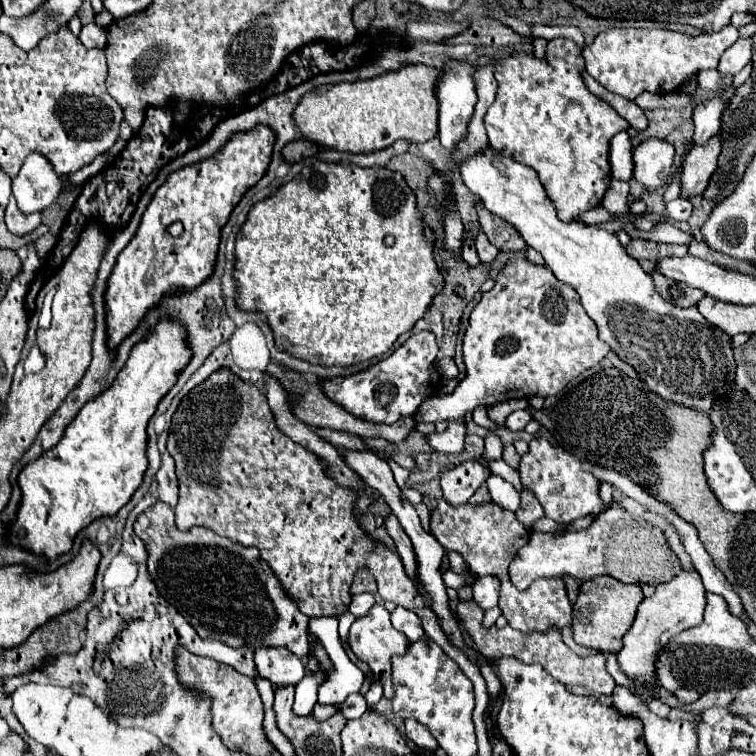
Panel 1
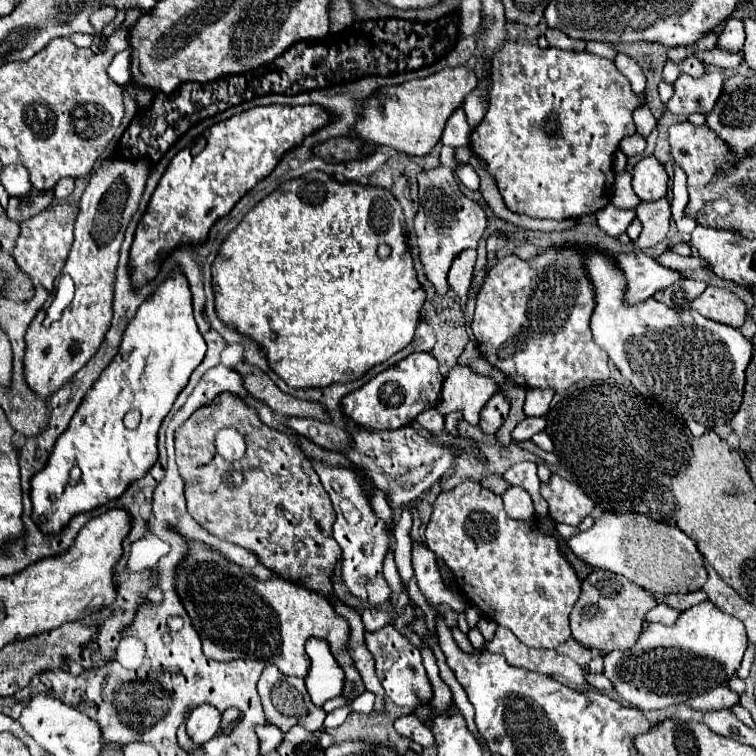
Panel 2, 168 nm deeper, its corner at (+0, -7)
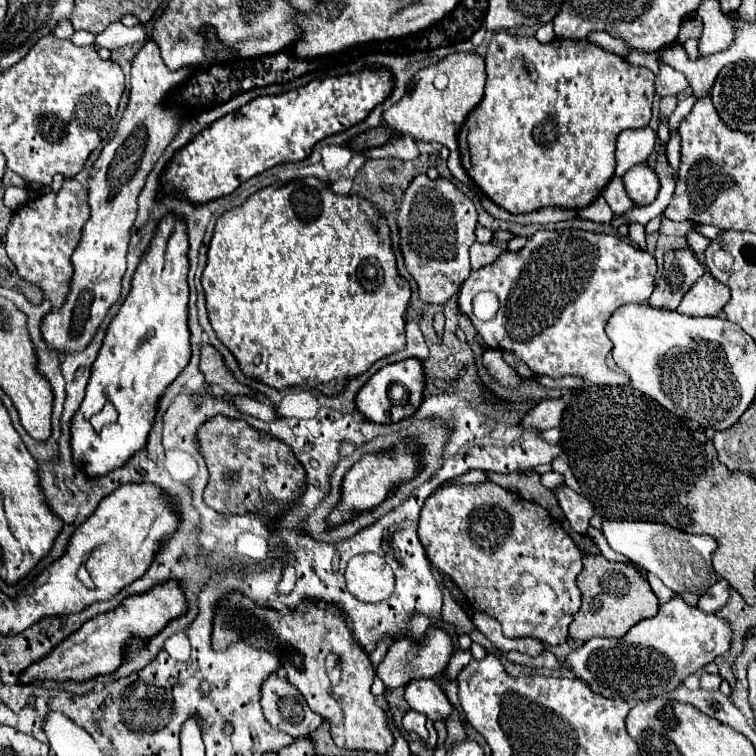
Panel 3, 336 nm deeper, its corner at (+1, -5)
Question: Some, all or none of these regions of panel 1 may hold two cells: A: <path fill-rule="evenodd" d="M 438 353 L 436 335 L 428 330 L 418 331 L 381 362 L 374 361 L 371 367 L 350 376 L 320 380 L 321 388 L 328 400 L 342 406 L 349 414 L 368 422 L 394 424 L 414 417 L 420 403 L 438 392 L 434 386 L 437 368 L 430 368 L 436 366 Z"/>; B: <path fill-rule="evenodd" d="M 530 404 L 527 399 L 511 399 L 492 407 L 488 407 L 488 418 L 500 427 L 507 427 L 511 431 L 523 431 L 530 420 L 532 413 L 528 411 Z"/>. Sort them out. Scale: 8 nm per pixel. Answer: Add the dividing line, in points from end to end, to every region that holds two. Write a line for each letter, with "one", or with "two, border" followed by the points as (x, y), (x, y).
A: one
B: two, border (526, 409), (512, 411), (505, 418), (505, 426)

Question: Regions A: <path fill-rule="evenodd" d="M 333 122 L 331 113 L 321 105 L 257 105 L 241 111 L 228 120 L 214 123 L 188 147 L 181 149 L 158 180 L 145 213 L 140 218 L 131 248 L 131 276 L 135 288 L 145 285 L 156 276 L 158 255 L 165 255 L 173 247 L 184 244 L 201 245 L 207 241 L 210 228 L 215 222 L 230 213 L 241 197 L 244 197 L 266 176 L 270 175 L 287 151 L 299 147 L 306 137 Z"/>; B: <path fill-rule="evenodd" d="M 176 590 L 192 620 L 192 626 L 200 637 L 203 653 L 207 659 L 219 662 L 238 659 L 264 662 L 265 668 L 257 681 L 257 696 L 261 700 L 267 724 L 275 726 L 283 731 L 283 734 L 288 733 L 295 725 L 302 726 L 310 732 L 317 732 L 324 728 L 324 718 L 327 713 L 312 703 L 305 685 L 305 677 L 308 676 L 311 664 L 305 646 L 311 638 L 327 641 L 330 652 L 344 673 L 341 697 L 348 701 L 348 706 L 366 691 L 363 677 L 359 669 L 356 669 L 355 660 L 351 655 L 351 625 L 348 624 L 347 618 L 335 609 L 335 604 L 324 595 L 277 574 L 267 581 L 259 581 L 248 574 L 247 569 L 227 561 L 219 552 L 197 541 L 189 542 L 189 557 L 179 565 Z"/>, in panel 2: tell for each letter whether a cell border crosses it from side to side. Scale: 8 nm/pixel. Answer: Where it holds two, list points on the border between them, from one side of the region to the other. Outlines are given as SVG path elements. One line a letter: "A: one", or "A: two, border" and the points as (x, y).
A: one
B: two, border (265, 664), (274, 664), (285, 674), (304, 678)

